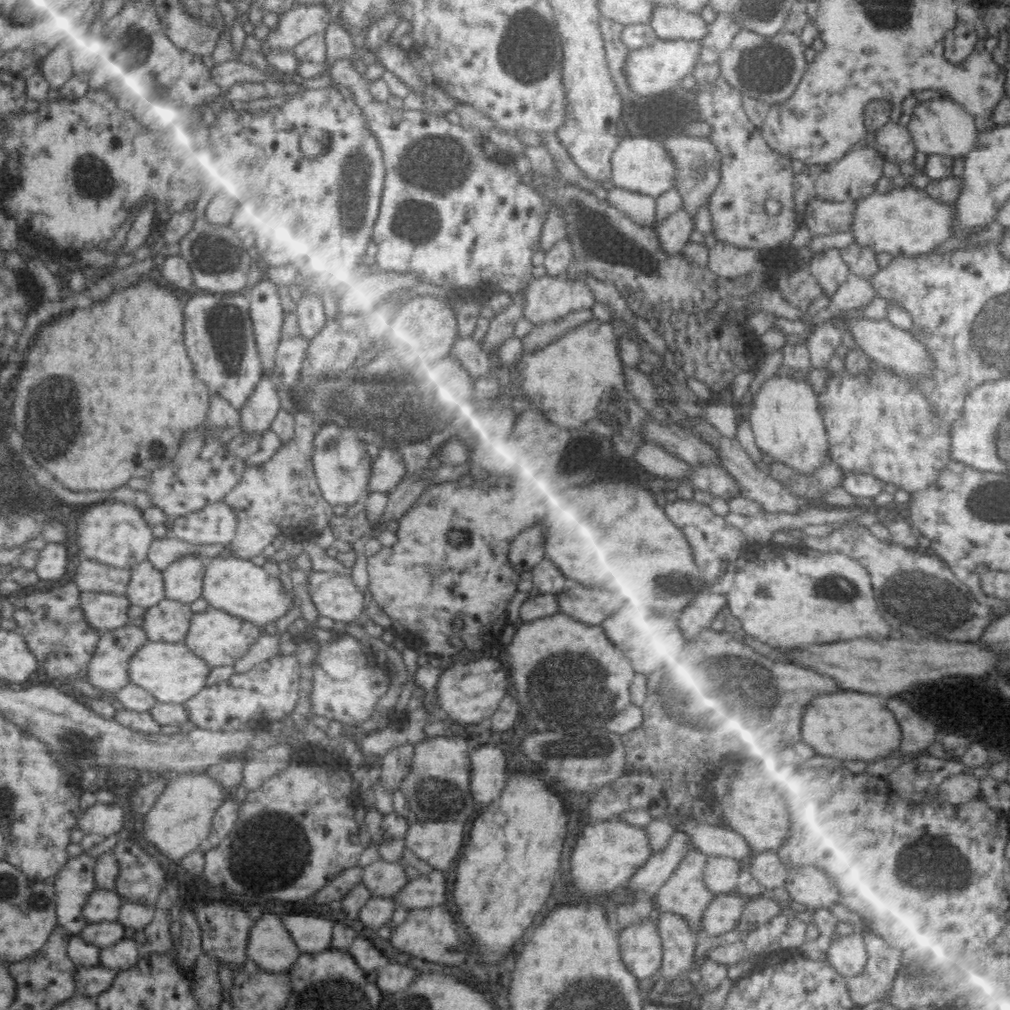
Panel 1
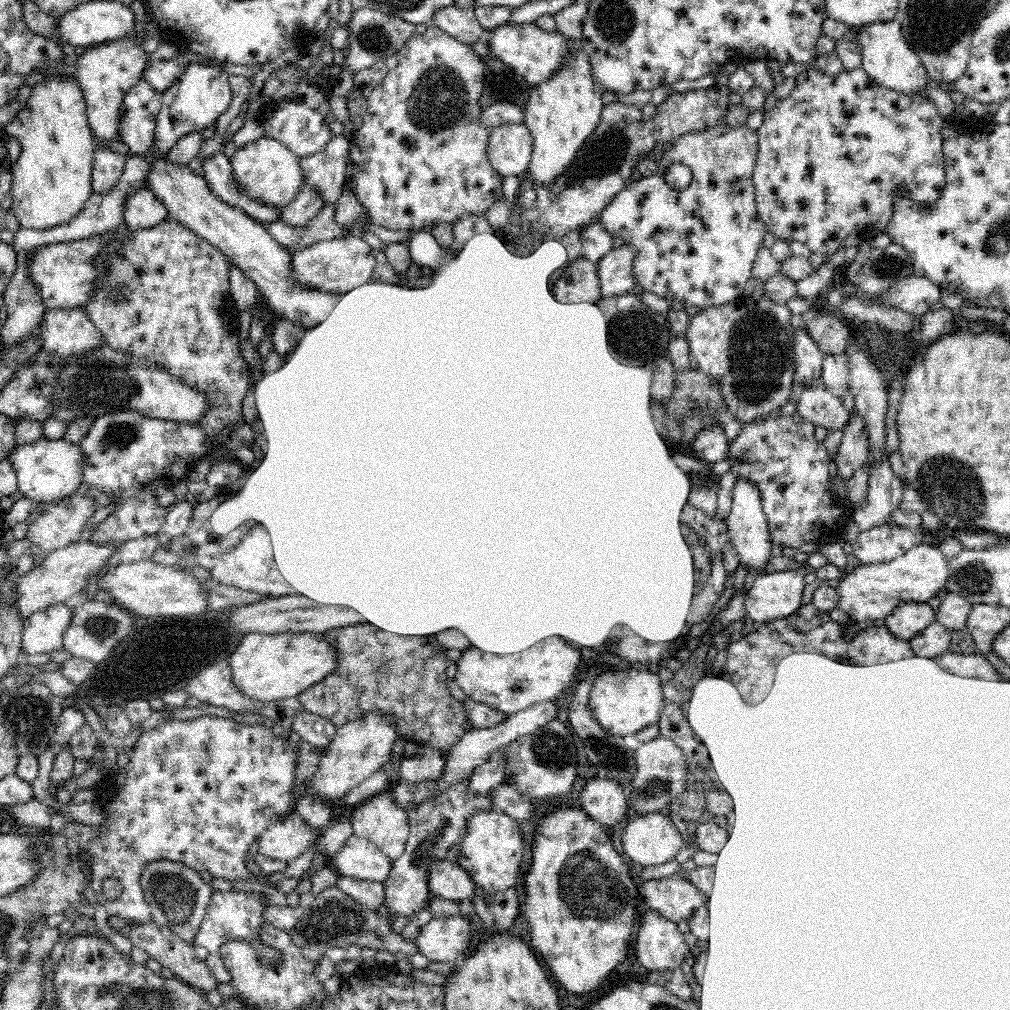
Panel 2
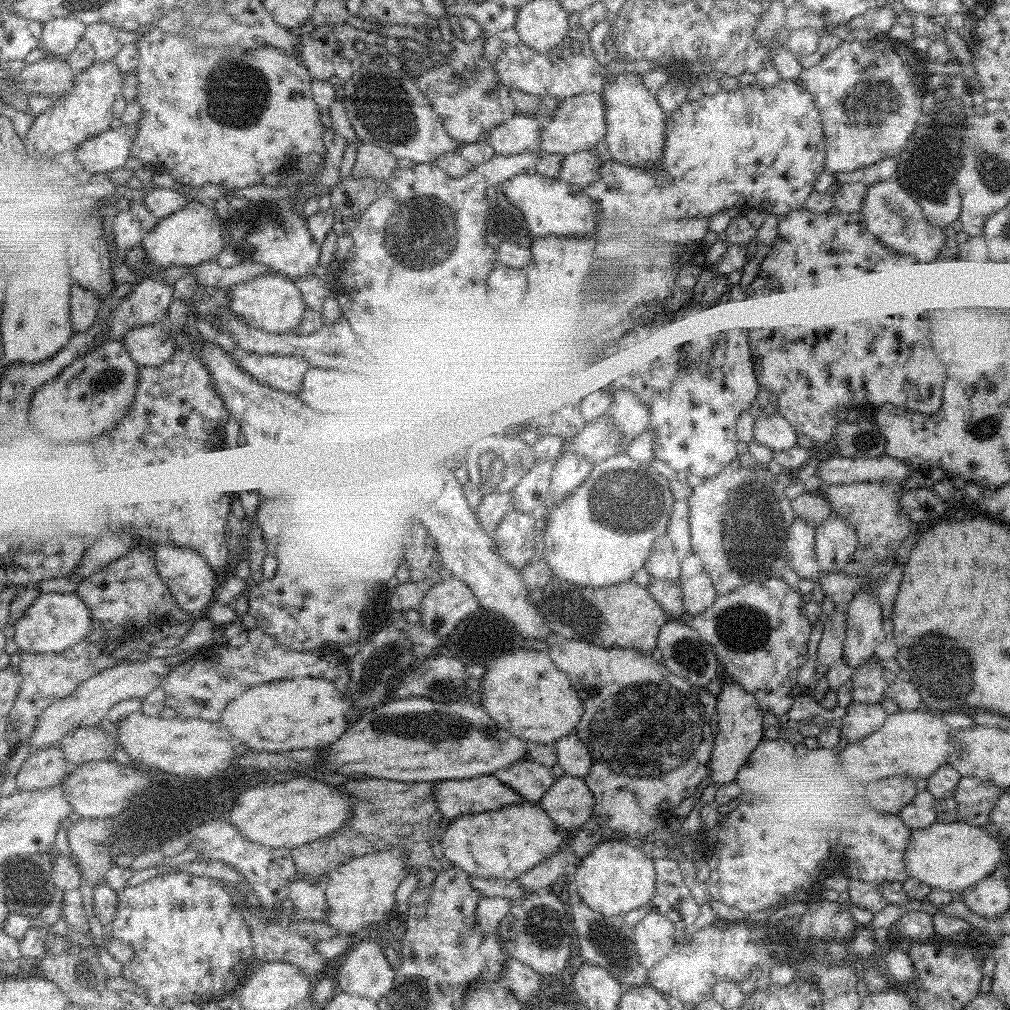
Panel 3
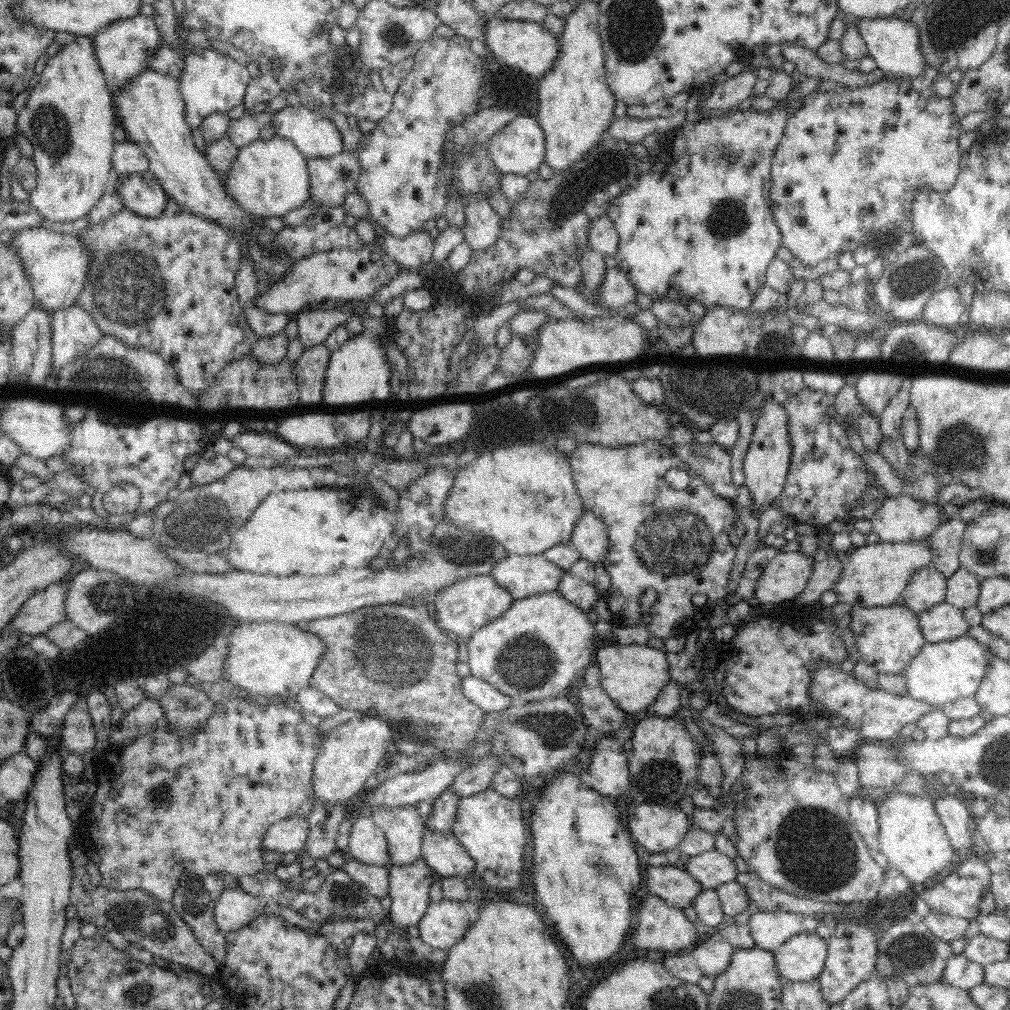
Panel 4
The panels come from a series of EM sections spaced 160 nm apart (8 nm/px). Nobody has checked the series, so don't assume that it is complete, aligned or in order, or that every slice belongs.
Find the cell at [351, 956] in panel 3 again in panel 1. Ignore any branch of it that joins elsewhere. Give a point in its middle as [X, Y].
[684, 894]

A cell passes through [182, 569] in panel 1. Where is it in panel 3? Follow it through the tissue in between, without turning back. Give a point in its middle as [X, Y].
[891, 795]

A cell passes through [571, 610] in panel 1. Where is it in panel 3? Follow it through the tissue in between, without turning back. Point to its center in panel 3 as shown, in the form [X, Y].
[531, 779]

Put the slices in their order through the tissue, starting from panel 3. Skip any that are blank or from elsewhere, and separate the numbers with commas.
3, 2, 4, 1

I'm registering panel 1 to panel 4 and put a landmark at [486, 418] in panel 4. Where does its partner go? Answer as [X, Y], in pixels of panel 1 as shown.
[638, 471]

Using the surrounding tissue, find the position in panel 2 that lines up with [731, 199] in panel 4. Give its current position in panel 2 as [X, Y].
[711, 190]

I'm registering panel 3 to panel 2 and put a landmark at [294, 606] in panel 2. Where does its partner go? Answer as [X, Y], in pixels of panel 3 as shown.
[279, 764]

